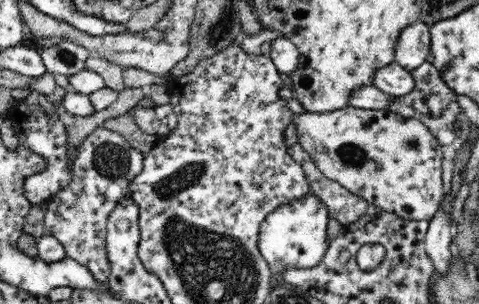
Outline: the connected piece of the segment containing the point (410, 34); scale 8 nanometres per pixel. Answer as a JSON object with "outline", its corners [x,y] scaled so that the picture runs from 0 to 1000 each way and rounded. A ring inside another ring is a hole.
{"outline":[[[873,66],[839,102],[825,158],[825,204],[860,237],[891,201],[898,161],[896,82]]]}

